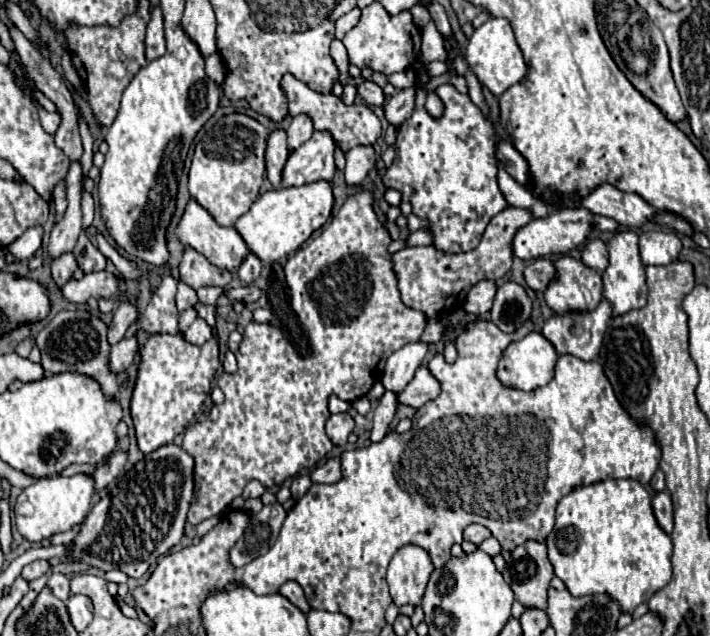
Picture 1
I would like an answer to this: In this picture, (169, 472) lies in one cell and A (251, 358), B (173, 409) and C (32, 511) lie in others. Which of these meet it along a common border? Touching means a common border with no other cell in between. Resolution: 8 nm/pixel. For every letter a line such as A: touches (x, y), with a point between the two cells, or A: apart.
A: touches (192, 479)
B: touches (158, 447)
C: touches (86, 516)

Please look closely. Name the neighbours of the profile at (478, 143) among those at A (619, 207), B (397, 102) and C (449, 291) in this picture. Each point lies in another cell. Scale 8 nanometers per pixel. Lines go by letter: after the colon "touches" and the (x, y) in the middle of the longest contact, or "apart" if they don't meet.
A: apart
B: touches (412, 110)
C: touches (478, 242)

